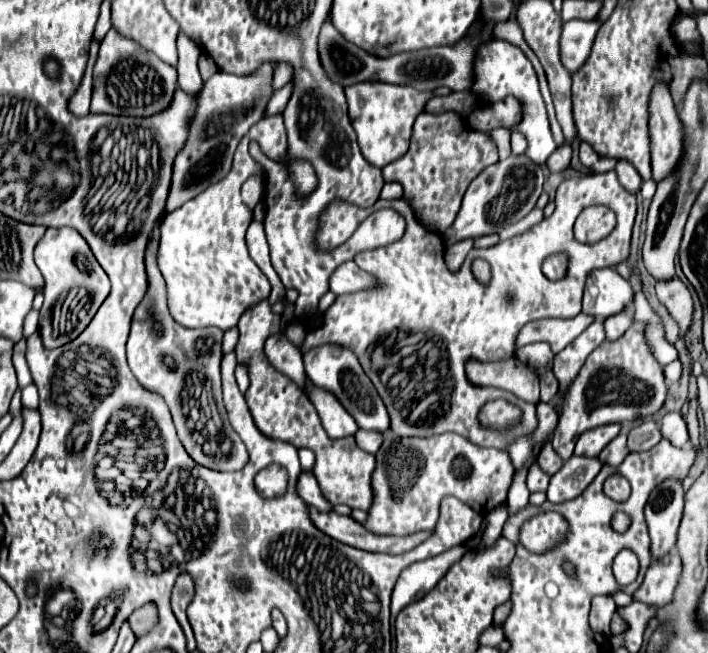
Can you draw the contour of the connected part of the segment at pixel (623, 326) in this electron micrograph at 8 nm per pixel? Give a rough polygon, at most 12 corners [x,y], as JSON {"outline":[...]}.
{"outline":[[625,313],[605,319],[607,339],[619,339],[633,323]]}

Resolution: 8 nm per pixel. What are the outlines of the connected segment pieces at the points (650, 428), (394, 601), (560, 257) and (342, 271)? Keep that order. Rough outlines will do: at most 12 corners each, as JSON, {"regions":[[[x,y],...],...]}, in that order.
{"regions":[[[655,421],[629,431],[629,451],[647,451],[661,441]],[[464,545],[409,565],[391,597],[407,607],[467,552]],[[567,255],[547,257],[543,273],[561,279],[567,273]],[[347,261],[331,275],[335,295],[365,291],[379,283]]]}

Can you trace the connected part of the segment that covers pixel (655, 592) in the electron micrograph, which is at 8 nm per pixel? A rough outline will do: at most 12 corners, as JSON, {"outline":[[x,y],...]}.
{"outline":[[681,557],[655,559],[637,601],[667,605],[681,577]]}

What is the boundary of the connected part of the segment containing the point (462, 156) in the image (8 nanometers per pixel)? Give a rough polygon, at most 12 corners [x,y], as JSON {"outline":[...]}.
{"outline":[[453,111],[421,113],[383,167],[443,233],[497,145]]}

